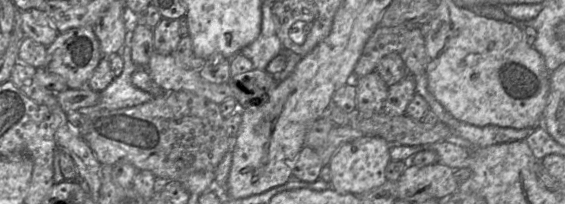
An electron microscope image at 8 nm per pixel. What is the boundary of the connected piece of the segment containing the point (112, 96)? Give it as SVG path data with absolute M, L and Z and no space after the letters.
M129 42L125 43L119 54L123 59L123 70L121 74L114 77L112 82L100 92L99 100L94 106L80 108L82 115L100 109L120 109L133 107L146 103L154 97L148 92L138 89L132 84L132 74L137 69L132 61L131 47Z

